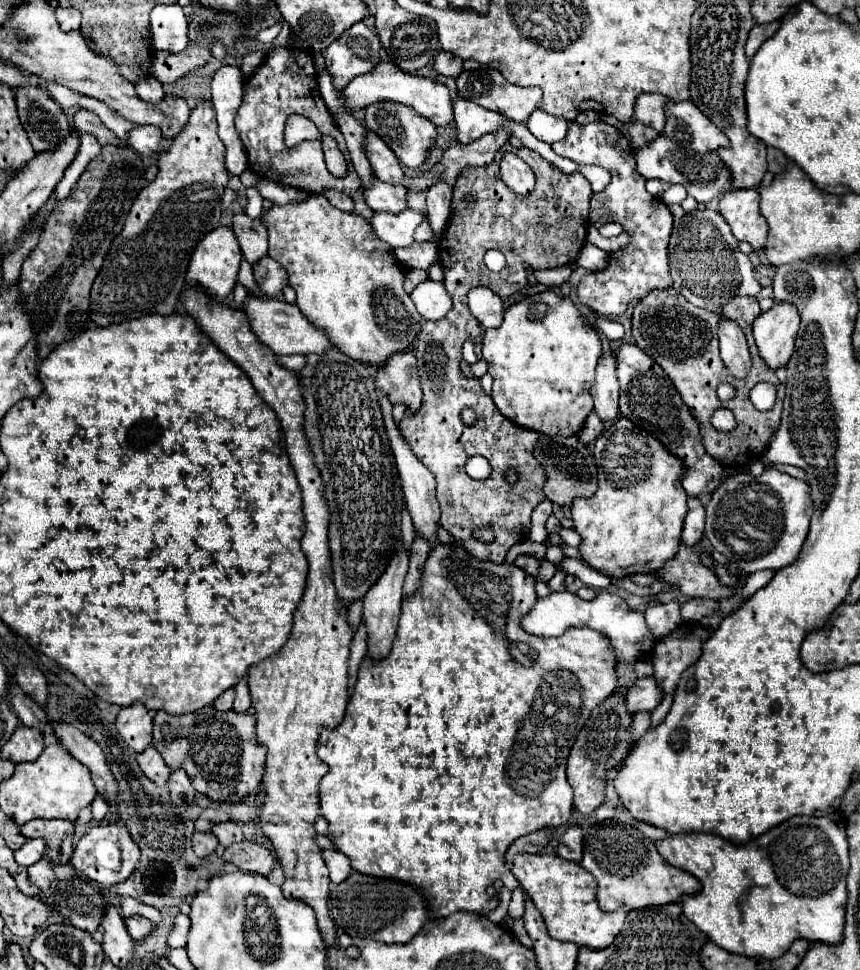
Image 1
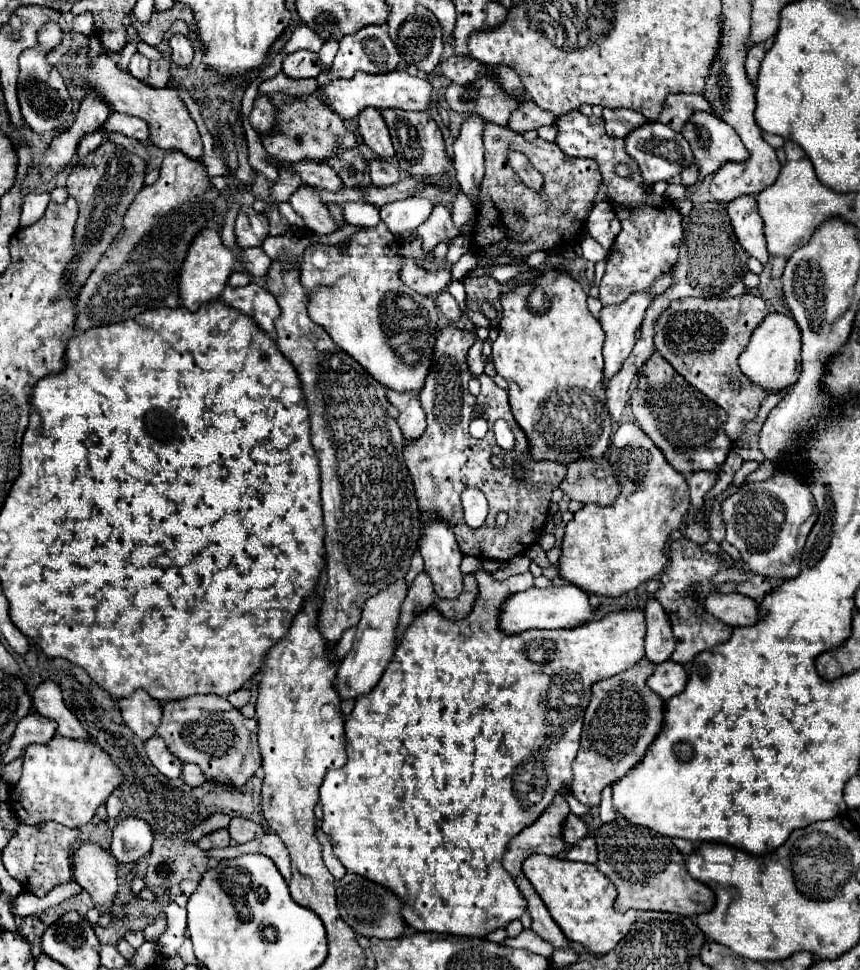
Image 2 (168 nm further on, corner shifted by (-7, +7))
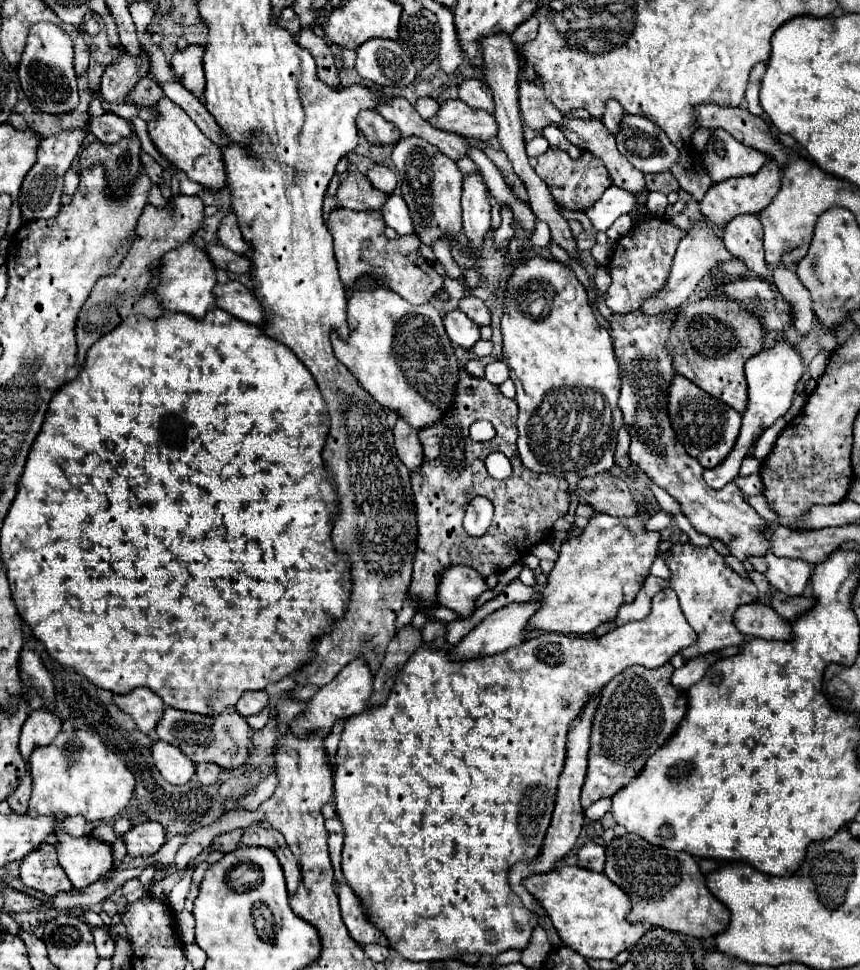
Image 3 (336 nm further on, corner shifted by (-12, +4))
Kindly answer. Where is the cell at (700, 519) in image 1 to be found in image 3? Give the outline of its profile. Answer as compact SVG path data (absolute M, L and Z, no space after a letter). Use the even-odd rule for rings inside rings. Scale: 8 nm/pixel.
M789 339L775 341L771 347L759 351L759 355L753 355L745 363L745 375L747 375L747 385L749 385L749 403L747 403L747 411L743 413L741 433L737 437L737 443L735 443L731 455L721 465L703 471L703 479L709 487L721 489L737 477L741 461L745 459L745 455L751 447L751 441L757 437L757 433L761 433L763 429L773 425L779 417L783 417L789 411L789 407L793 403L793 395L797 393L797 383L801 381L803 371L805 371L803 357L801 357L799 349Z

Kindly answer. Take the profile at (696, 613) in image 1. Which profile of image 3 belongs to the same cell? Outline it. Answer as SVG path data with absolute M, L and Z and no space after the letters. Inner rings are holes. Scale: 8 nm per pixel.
M761 601L741 605L735 611L733 623L747 637L763 637L763 639L789 639L791 637L789 621L781 619L769 605Z

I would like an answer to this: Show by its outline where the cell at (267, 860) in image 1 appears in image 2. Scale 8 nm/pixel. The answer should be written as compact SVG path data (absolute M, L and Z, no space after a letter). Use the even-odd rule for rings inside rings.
M266 834L258 840L234 846L234 848L220 848L220 850L208 850L206 852L208 858L214 860L224 860L224 858L234 858L234 856L242 856L242 854L264 854L268 858L272 858L272 862L278 866L280 874L284 876L284 880L290 880L290 856L288 856L288 848L284 846L284 842L276 836L276 834Z

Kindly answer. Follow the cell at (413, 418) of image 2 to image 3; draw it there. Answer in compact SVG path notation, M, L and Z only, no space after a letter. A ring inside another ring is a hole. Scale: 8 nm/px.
M399 417L397 425L393 427L397 455L407 465L409 471L417 471L419 465L423 463L423 445L419 443L417 433L419 431L415 431L415 427L411 427L403 417Z

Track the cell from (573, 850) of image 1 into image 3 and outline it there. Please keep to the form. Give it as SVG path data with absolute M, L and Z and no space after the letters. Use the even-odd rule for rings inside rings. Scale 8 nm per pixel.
M587 841L579 853L577 853L577 865L579 867L585 867L585 869L591 869L591 871L603 871L603 865L605 865L605 849L595 843L595 841Z

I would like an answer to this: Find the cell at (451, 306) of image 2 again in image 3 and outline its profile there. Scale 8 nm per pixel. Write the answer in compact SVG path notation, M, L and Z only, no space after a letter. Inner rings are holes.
M455 309L451 313L447 313L443 317L445 323L445 331L449 335L449 339L463 347L463 349L471 349L475 345L475 341L479 339L479 325L473 323L467 315L463 315L463 311Z

